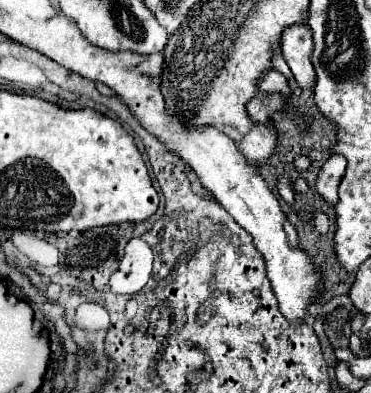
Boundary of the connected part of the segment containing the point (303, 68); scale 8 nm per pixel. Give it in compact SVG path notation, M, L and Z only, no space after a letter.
M291 26L281 36L281 50L283 58L289 64L297 84L301 90L311 88L315 84L315 70L311 64L313 52L313 38L309 26Z

